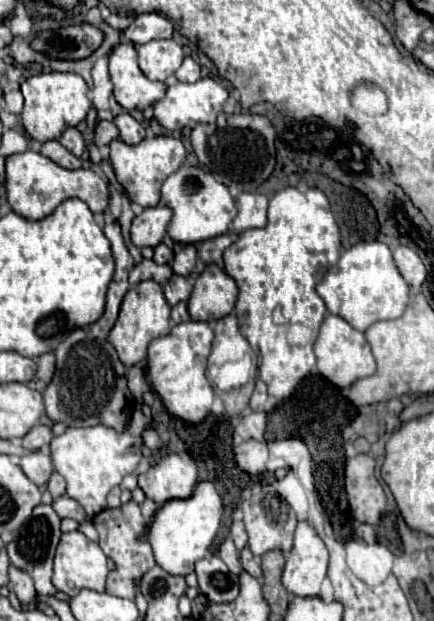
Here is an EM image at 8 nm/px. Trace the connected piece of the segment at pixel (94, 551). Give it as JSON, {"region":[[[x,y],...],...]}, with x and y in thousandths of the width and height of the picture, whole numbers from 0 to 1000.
{"region":[[[166,855],[166,858],[143,858],[138,874],[129,881],[129,897],[124,897],[124,926],[120,939],[134,952],[147,952],[152,958],[171,961],[184,948],[217,948],[217,952],[240,952],[240,936],[249,926],[249,897],[230,884],[226,874],[207,871],[194,858]]]}

